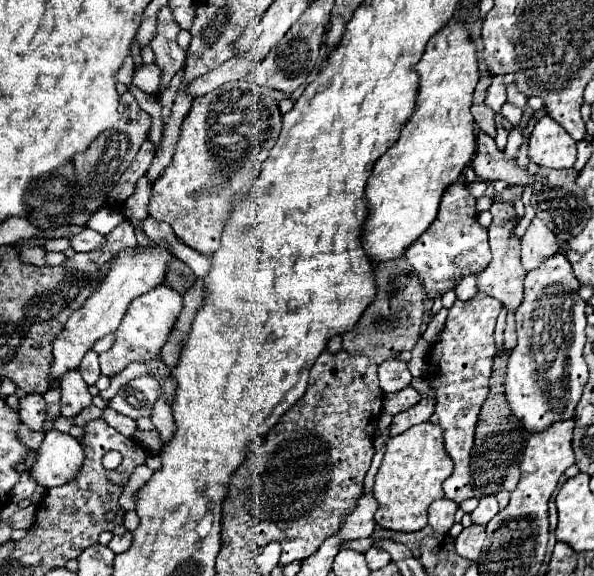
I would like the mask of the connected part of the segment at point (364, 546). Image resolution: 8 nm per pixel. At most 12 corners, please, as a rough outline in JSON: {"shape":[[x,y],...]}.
{"shape":[[371,537],[344,542],[341,549],[365,553],[371,547]]}

